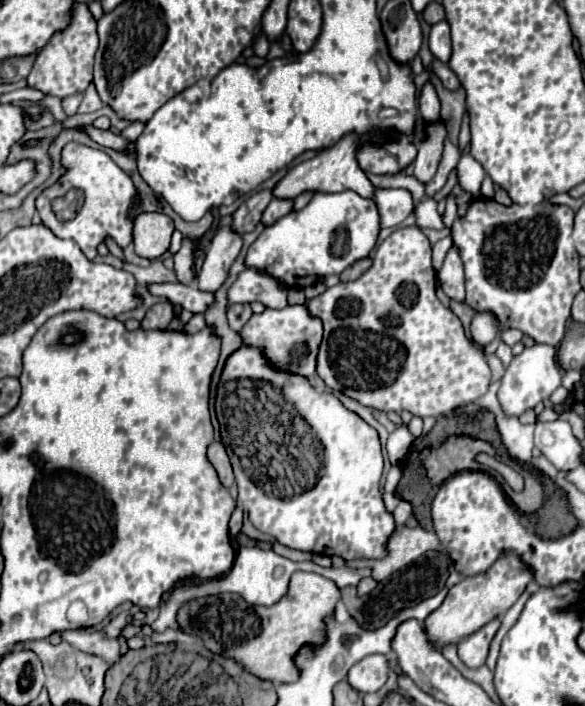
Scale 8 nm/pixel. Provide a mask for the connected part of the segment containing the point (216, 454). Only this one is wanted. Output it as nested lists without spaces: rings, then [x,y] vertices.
[[[214,442],[208,448],[208,460],[216,468],[216,472],[220,476],[220,482],[226,488],[230,488],[234,484],[234,474],[232,474],[232,466],[230,466],[230,460],[228,460],[228,454],[226,454],[222,442]]]

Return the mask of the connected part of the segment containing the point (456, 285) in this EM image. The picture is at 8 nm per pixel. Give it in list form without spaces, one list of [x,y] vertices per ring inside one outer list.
[[[452,246],[446,254],[446,260],[438,272],[438,280],[442,290],[456,302],[464,302],[464,270],[462,270],[462,260],[458,254],[458,248]]]

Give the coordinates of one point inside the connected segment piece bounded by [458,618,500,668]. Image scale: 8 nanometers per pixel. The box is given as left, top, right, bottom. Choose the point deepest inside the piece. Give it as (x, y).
(473, 649)

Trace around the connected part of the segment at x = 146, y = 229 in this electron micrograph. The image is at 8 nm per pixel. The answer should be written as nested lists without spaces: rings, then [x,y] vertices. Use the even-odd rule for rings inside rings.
[[[142,212],[134,220],[136,254],[148,260],[160,258],[170,248],[174,222],[166,214]]]

